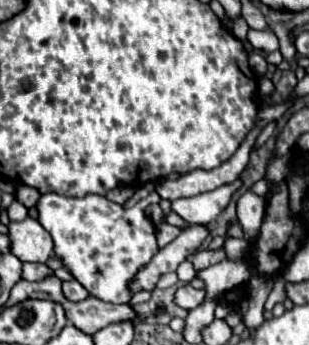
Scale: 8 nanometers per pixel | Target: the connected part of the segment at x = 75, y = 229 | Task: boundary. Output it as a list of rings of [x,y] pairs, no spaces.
[[[154,190],[138,204],[124,208],[104,196],[90,194],[84,198],[66,198],[48,192],[38,200],[38,222],[54,240],[54,256],[88,290],[90,296],[104,302],[126,304],[134,296],[128,284],[160,250],[156,242],[156,228],[144,212],[149,205],[160,200]]]

